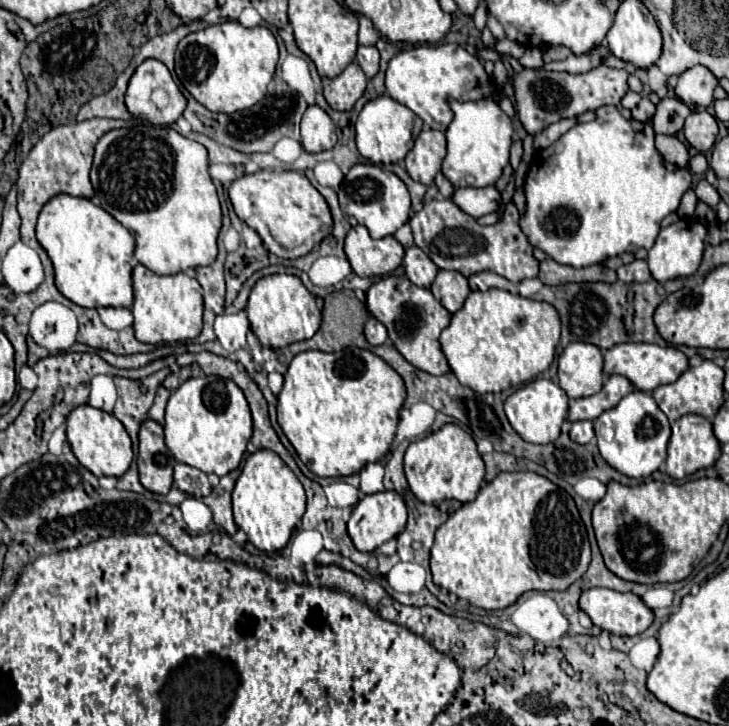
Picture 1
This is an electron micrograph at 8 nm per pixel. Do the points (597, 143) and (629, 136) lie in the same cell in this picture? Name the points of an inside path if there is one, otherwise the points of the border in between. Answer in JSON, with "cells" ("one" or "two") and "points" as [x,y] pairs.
{"cells":"one","points":[[611,140]]}

